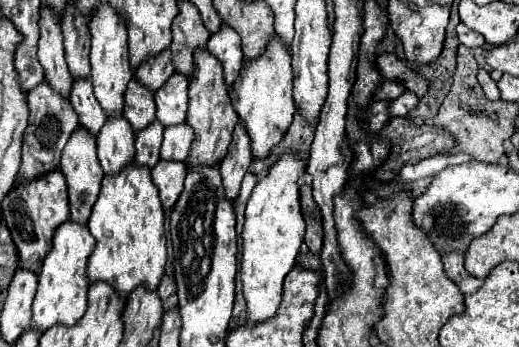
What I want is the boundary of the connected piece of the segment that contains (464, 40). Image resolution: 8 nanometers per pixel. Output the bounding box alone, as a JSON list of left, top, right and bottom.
[456,22,486,48]

